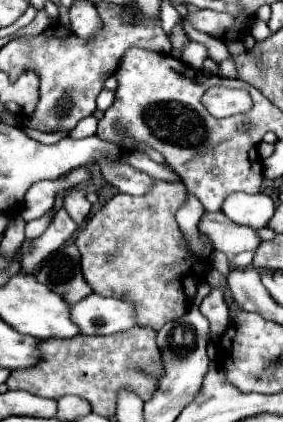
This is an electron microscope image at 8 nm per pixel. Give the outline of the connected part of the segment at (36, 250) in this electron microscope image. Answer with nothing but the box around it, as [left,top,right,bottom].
[21,208,77,274]

